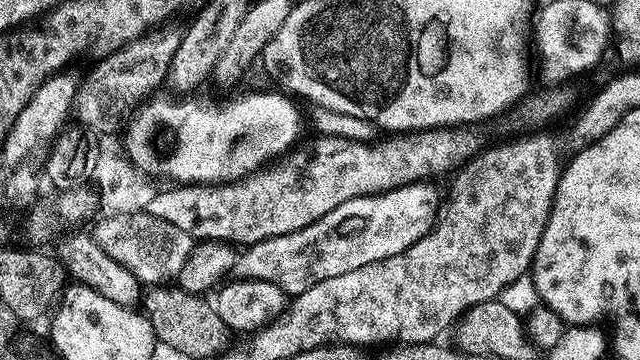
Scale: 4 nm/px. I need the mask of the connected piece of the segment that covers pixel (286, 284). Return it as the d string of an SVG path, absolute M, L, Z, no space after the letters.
M417 181L378 195L354 197L338 205L338 209L330 209L326 217L306 225L306 229L251 244L239 252L235 274L241 279L270 281L281 287L285 296L295 297L310 285L318 285L318 281L342 277L350 269L362 269L362 265L400 255L426 237L438 218L442 195L430 184Z

